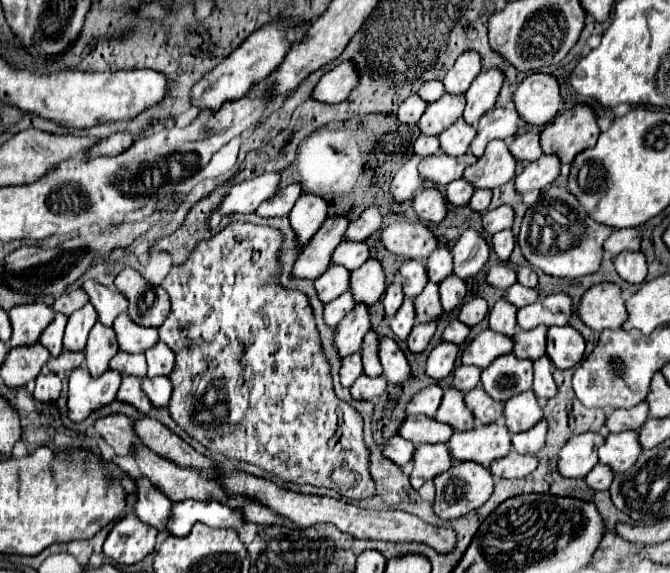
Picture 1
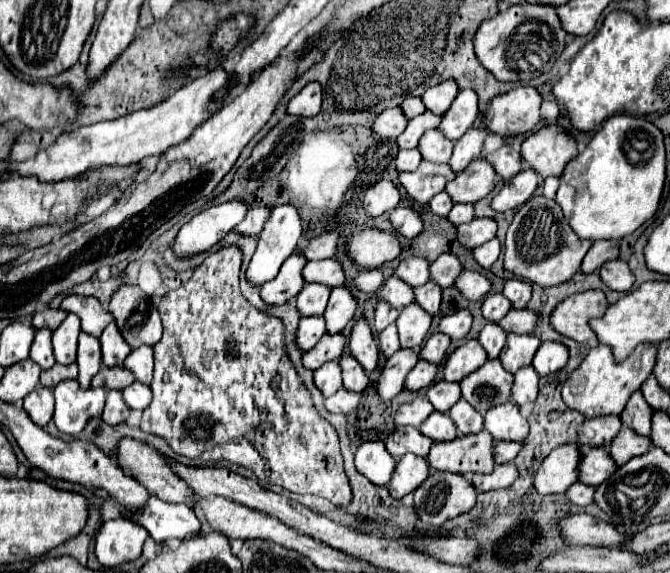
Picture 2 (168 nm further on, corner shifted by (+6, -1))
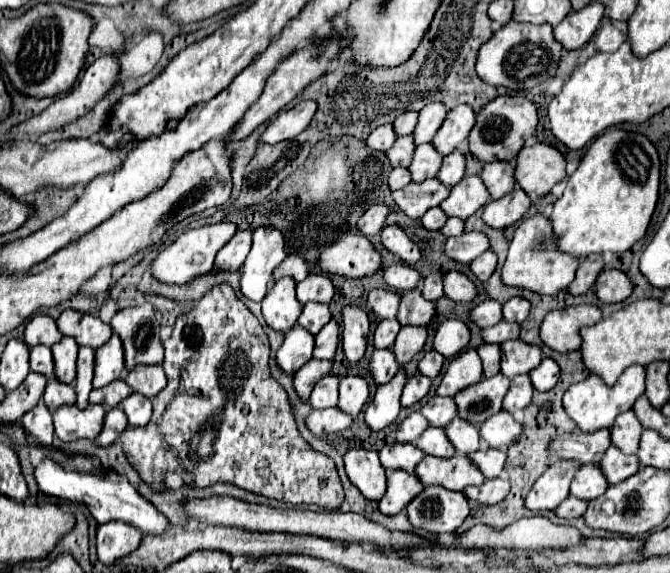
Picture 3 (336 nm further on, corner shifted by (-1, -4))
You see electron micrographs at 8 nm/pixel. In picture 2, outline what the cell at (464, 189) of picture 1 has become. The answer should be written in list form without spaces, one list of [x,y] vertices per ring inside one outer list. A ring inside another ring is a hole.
[[[440,192],[440,194],[436,194],[436,196],[428,202],[428,206],[430,206],[432,214],[436,214],[436,216],[448,216],[448,212],[450,212],[450,208],[452,208],[452,202],[450,202],[450,196],[448,196],[446,192]]]

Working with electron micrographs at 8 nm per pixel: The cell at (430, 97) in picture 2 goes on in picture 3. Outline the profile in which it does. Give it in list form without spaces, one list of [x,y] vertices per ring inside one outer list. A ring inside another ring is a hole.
[[[435,101],[435,103],[429,103],[425,105],[421,111],[419,111],[419,123],[415,127],[415,141],[417,145],[421,143],[427,143],[427,141],[433,141],[435,133],[441,129],[445,117],[447,117],[447,107],[445,103],[441,101]]]

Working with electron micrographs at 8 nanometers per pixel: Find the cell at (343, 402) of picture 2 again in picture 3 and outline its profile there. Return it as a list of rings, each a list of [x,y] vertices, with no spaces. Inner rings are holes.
[[[329,407],[329,409],[321,409],[321,411],[313,411],[307,417],[307,427],[315,433],[315,435],[323,435],[323,433],[337,433],[341,429],[351,427],[353,417],[345,411],[341,411],[339,407]]]

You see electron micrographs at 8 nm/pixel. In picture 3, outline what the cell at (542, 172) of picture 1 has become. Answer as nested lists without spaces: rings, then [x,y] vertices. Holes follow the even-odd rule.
[[[515,187],[513,193],[497,199],[497,201],[489,201],[485,205],[483,221],[489,227],[505,229],[505,227],[513,225],[515,221],[519,221],[523,217],[523,213],[529,209],[529,205],[531,205],[531,197],[521,187]]]

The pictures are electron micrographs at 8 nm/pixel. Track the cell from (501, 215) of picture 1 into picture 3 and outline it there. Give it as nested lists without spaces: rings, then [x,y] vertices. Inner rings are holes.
[[[479,231],[463,233],[459,237],[449,237],[445,243],[445,253],[453,261],[461,261],[461,263],[471,263],[487,249],[489,249],[489,237]]]

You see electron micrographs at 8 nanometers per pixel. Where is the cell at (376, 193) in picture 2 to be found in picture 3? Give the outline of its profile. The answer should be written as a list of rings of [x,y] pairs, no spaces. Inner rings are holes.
[[[375,203],[375,205],[371,205],[371,207],[363,213],[363,217],[357,221],[359,231],[361,231],[363,235],[367,235],[367,237],[379,233],[379,231],[383,229],[383,225],[385,225],[385,219],[387,219],[389,211],[391,211],[391,207],[385,205],[385,203]]]

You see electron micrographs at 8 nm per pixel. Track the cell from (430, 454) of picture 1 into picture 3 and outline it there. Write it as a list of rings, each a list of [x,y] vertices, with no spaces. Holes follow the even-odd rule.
[[[403,469],[387,471],[387,493],[379,501],[379,509],[387,515],[399,513],[413,497],[423,491],[423,483],[415,473],[405,473]]]

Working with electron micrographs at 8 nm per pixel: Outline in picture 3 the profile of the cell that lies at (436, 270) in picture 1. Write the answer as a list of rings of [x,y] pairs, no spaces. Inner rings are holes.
[[[397,261],[385,269],[385,283],[395,291],[411,291],[419,287],[421,281],[423,275],[415,267],[405,265],[403,261]]]

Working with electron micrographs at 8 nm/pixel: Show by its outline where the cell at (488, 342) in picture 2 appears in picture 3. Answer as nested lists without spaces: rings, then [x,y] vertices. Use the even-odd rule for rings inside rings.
[[[483,343],[477,351],[483,361],[483,377],[493,377],[499,371],[501,347],[497,343]]]

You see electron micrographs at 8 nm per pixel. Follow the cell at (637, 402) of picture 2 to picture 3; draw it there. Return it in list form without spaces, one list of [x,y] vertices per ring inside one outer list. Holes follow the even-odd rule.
[[[629,409],[625,413],[621,413],[615,421],[615,425],[611,427],[611,443],[617,445],[623,453],[637,453],[639,449],[639,441],[641,441],[641,433],[643,433],[643,425],[637,419],[635,411]]]

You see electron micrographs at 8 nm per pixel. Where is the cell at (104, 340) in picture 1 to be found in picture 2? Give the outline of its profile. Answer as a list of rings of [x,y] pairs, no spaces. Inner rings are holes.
[[[80,334],[78,338],[78,384],[82,386],[82,390],[86,390],[90,386],[92,376],[102,368],[102,354],[100,354],[100,342],[98,338],[90,336],[90,334]]]

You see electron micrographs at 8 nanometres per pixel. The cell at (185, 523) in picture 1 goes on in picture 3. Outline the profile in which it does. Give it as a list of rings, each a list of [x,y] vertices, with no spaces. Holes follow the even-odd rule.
[[[45,457],[37,467],[35,467],[35,481],[39,489],[47,495],[63,497],[69,501],[79,501],[85,503],[91,511],[91,515],[97,519],[97,523],[109,523],[109,521],[123,521],[131,527],[141,529],[143,533],[153,533],[153,535],[163,535],[171,525],[169,519],[157,511],[157,507],[147,501],[123,475],[109,473],[109,477],[97,477],[89,473],[77,473],[73,469],[65,469]]]

